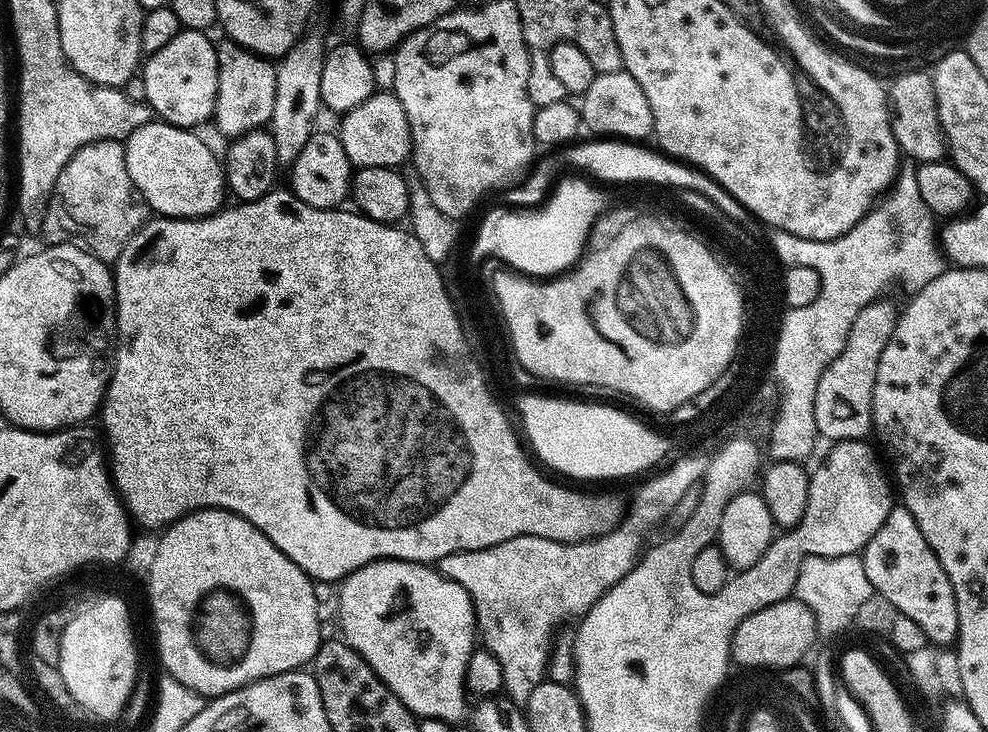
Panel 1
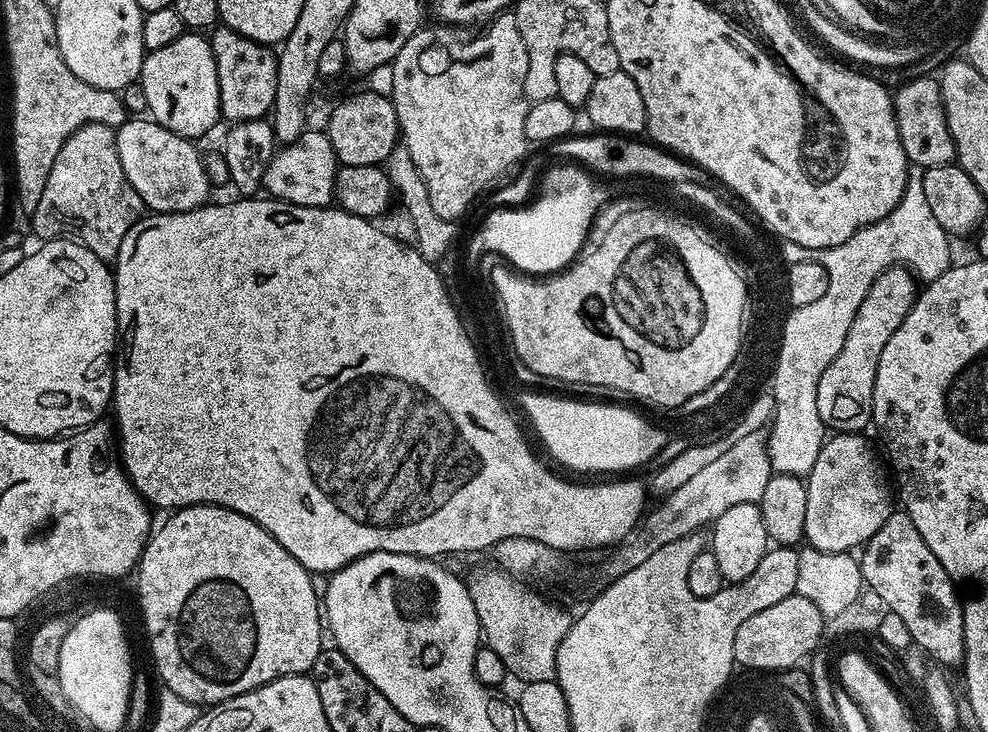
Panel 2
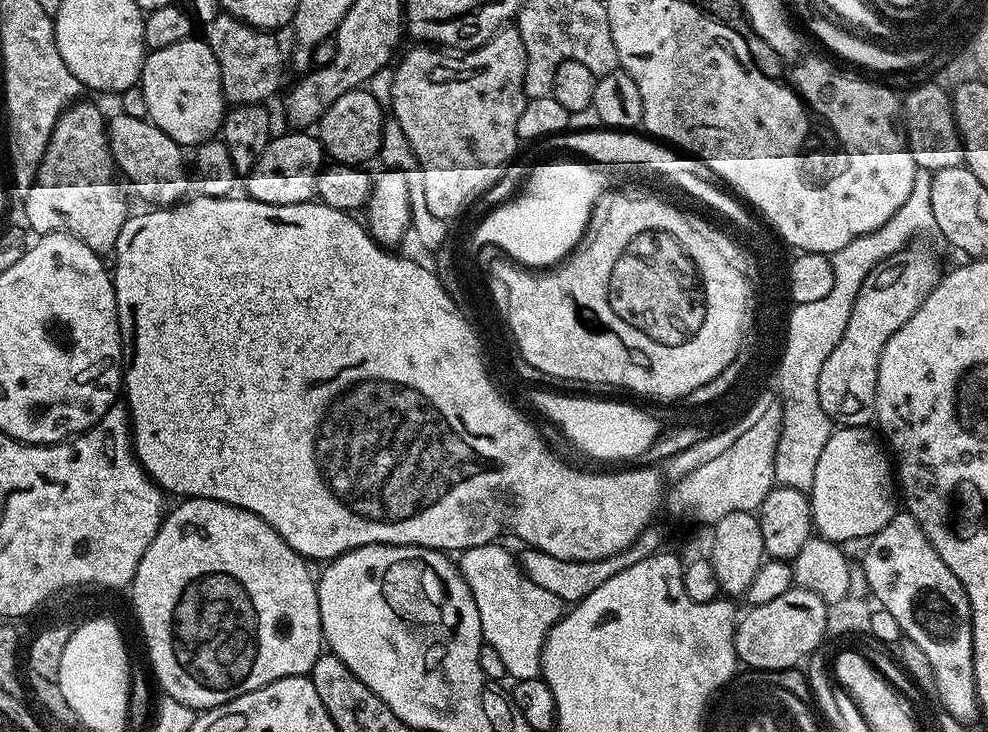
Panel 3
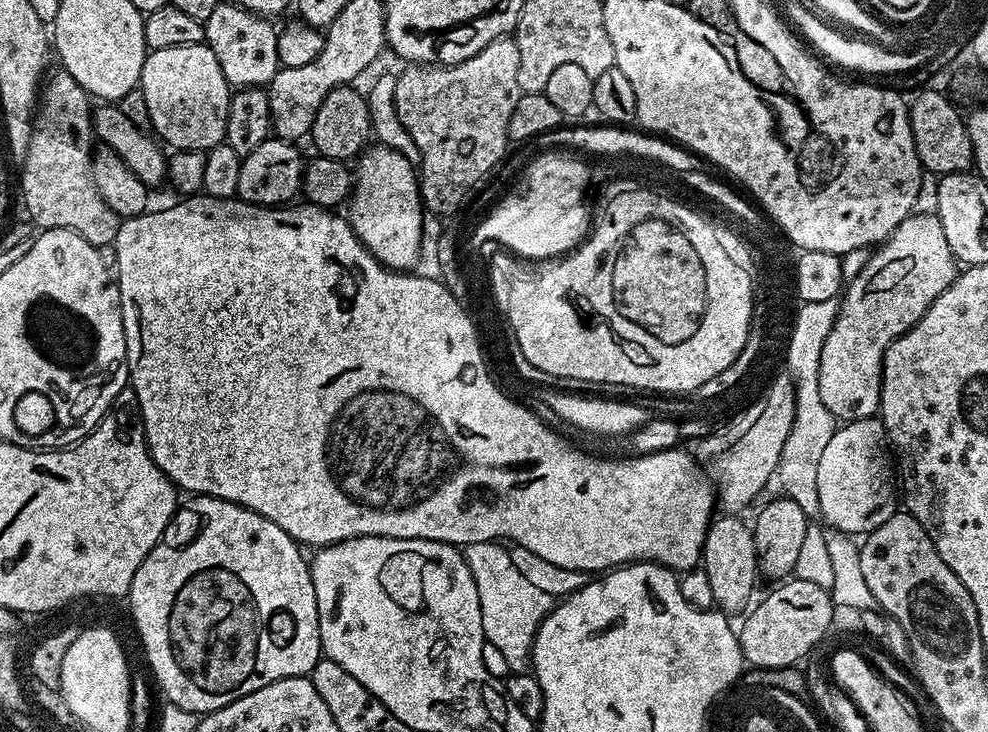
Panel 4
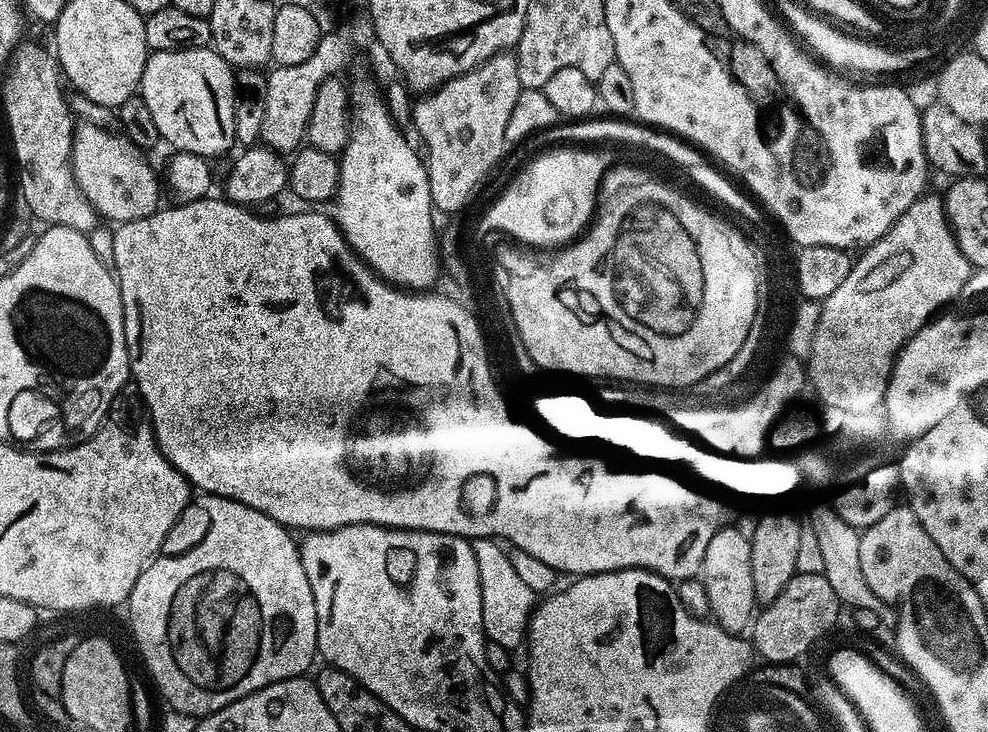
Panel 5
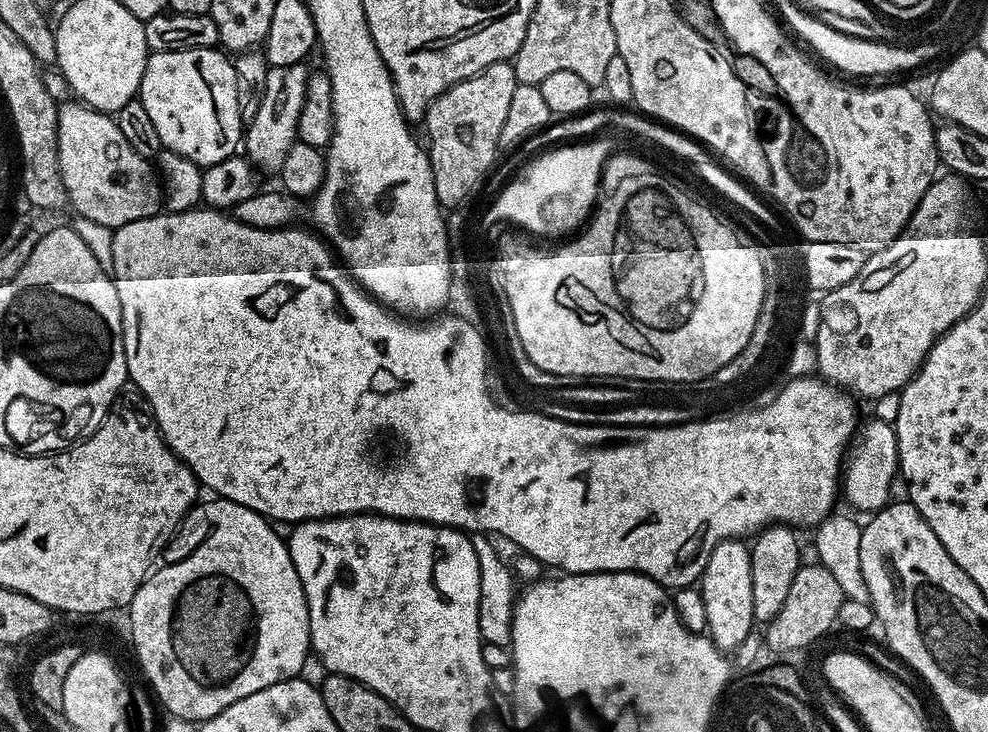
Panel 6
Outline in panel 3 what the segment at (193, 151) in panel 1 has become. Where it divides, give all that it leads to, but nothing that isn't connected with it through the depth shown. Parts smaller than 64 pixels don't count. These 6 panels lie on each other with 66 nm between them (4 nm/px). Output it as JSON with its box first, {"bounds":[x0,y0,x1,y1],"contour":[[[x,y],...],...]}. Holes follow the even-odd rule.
{"bounds":[107,111,192,207],"contour":[[[121,111],[114,114],[107,121],[113,163],[130,180],[137,194],[149,205],[159,207],[169,207],[187,197],[192,180],[183,165],[183,147],[148,119],[133,118]]]}

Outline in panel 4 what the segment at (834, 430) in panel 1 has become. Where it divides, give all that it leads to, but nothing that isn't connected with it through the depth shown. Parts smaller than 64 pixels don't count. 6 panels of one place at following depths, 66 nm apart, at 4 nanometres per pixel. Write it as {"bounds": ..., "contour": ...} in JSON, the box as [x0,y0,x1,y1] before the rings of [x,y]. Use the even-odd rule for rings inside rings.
{"bounds":[818,210,958,421],"contour":[[[920,210],[906,217],[869,255],[863,270],[847,281],[836,320],[822,346],[818,370],[822,402],[837,421],[877,415],[886,350],[919,322],[957,275],[958,261],[947,245],[942,222],[931,211]]]}

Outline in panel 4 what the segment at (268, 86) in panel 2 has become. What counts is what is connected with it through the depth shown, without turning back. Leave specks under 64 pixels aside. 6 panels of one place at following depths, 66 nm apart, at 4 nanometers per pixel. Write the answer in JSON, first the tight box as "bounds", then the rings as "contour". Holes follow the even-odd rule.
{"bounds":[203,2,281,89],"contour":[[[221,2],[218,6],[214,6],[214,14],[210,14],[210,18],[203,21],[204,25],[204,38],[210,50],[214,50],[214,58],[218,58],[218,66],[222,66],[222,74],[226,78],[226,82],[233,89],[238,88],[262,88],[268,85],[274,78],[274,74],[281,69],[278,46],[276,45],[278,28],[275,27],[273,21],[267,16],[259,16],[256,12],[247,12],[244,8],[240,8],[234,2]]]}

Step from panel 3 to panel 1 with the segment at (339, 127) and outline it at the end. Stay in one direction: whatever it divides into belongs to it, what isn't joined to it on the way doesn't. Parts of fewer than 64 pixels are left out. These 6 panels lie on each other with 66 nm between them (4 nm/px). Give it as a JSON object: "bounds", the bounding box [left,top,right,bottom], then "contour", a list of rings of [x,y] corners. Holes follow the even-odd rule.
{"bounds":[338,90,412,169],"contour":[[[377,90],[372,93],[362,106],[354,106],[354,110],[343,113],[339,117],[338,135],[342,142],[342,150],[346,150],[346,158],[356,168],[366,166],[382,166],[399,169],[403,160],[407,161],[412,154],[412,135],[410,122],[406,118],[406,110],[402,110],[402,102],[398,102],[395,92]]]}

